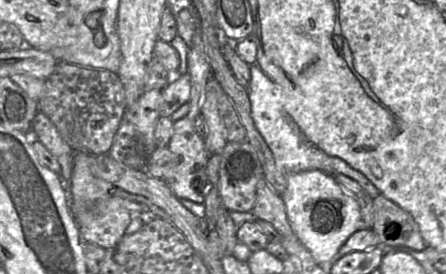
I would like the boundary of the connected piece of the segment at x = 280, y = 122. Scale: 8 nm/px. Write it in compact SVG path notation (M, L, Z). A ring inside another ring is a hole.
M255 63L250 65L250 82L247 87L251 103L251 115L256 128L270 148L278 168L286 175L307 170L319 170L325 174L342 174L357 183L374 197L374 189L359 174L353 172L346 162L338 157L330 156L312 144L301 132L283 105L283 96L279 86L274 83Z

